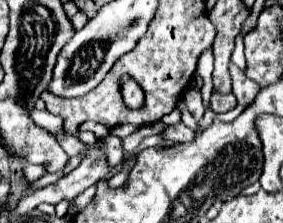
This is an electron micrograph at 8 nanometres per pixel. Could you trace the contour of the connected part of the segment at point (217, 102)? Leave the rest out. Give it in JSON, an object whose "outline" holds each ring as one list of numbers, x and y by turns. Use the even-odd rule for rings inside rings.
{"outline":[[212,91,212,97,210,97,210,109,214,113,226,113,236,107,236,97,232,93,228,95,222,95,222,93,216,93]]}

